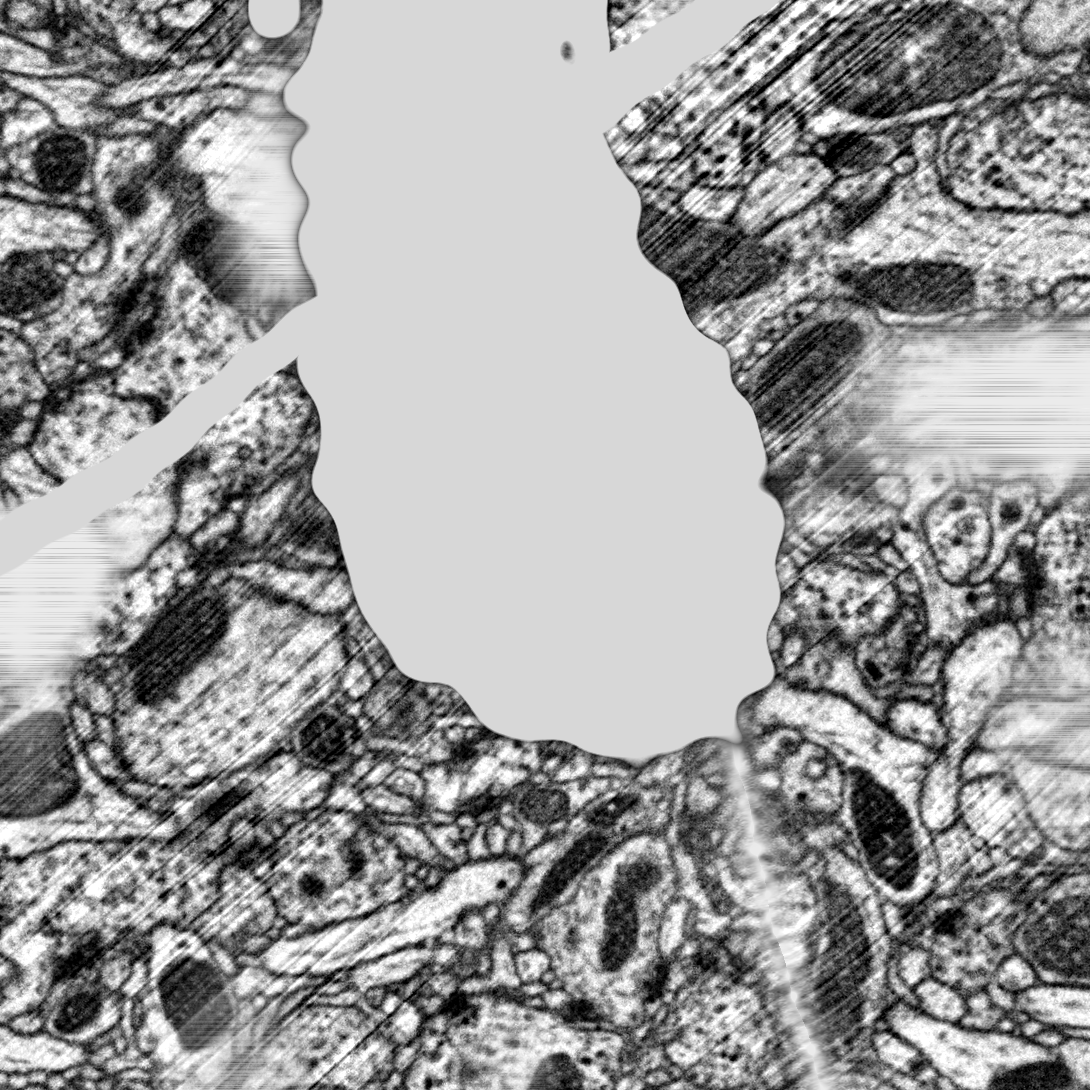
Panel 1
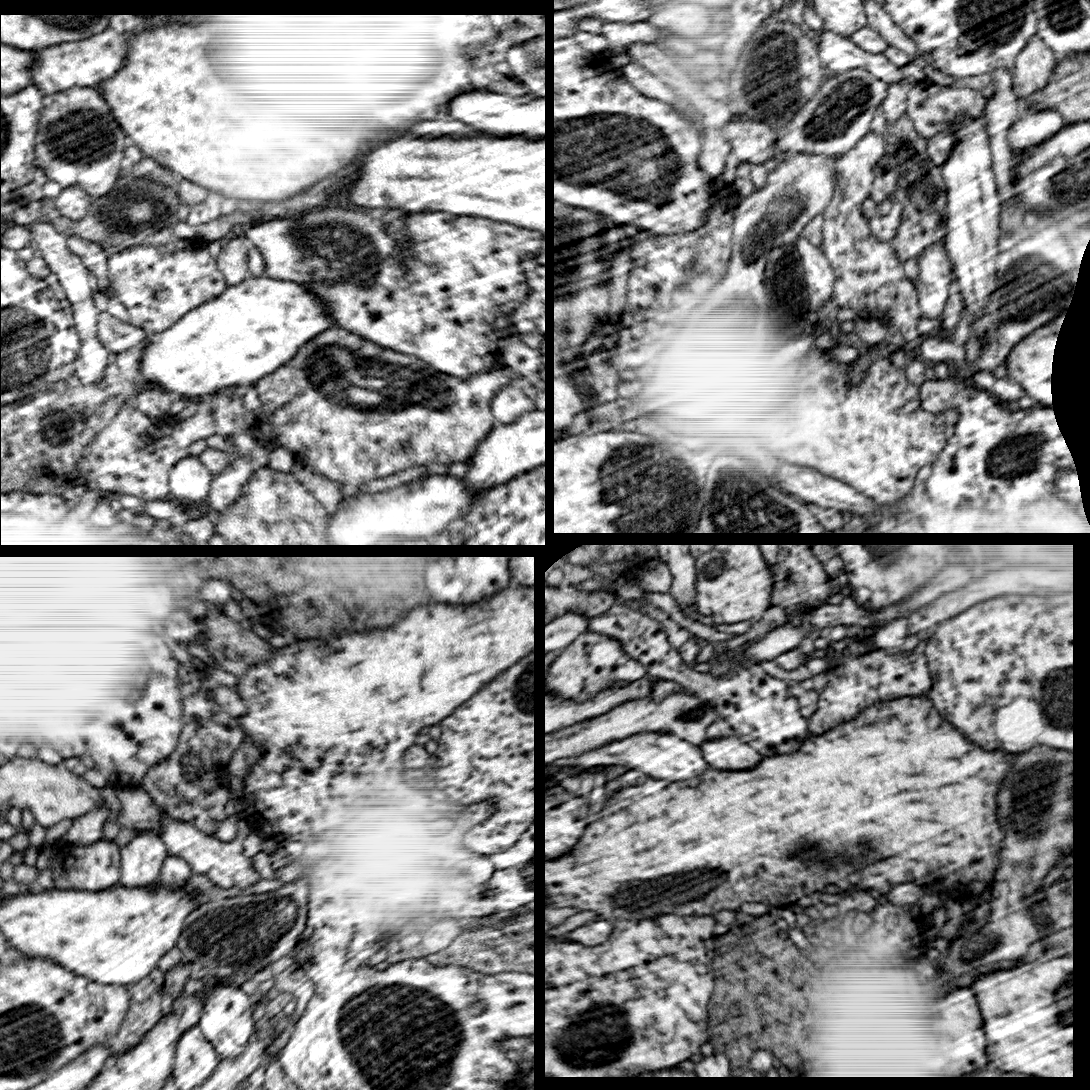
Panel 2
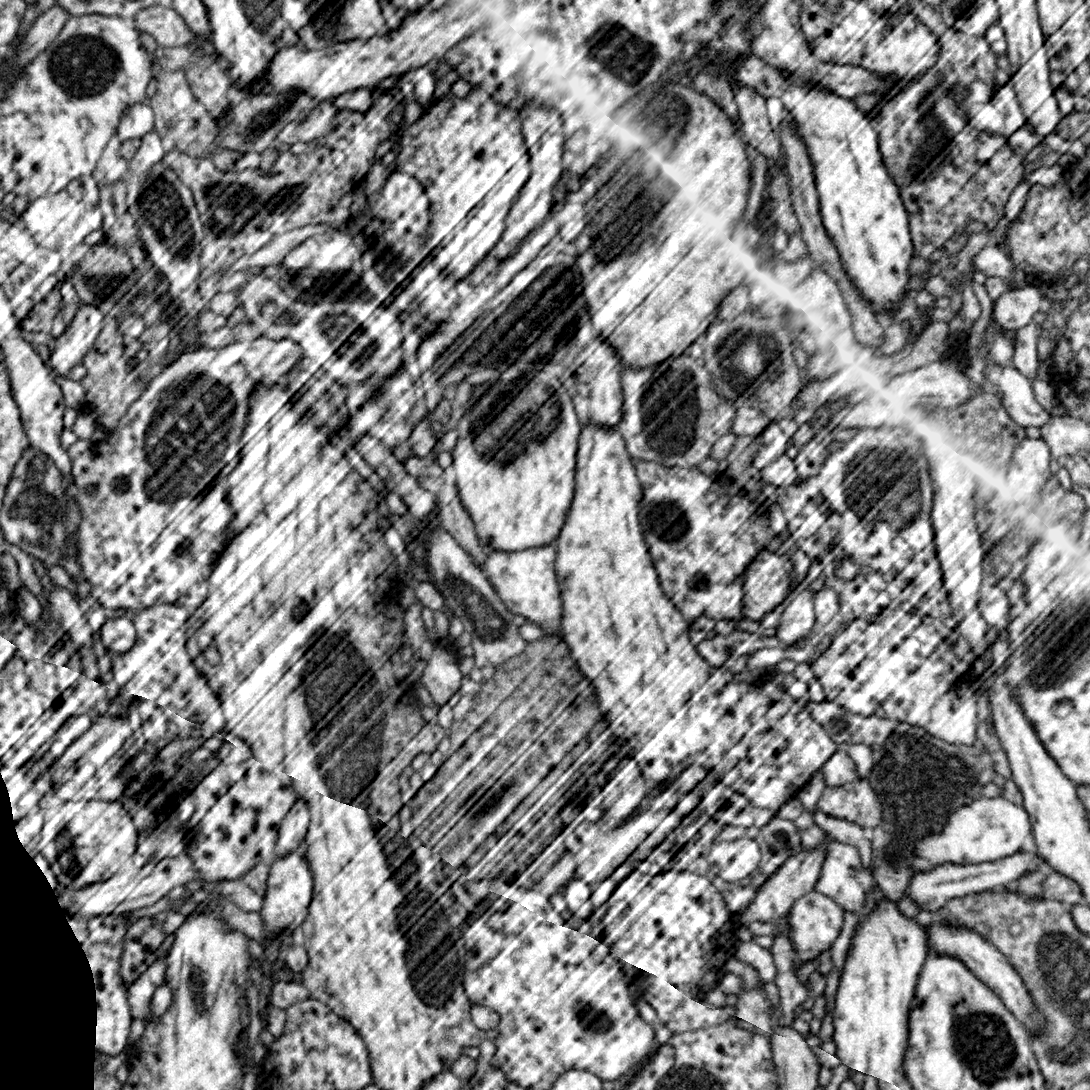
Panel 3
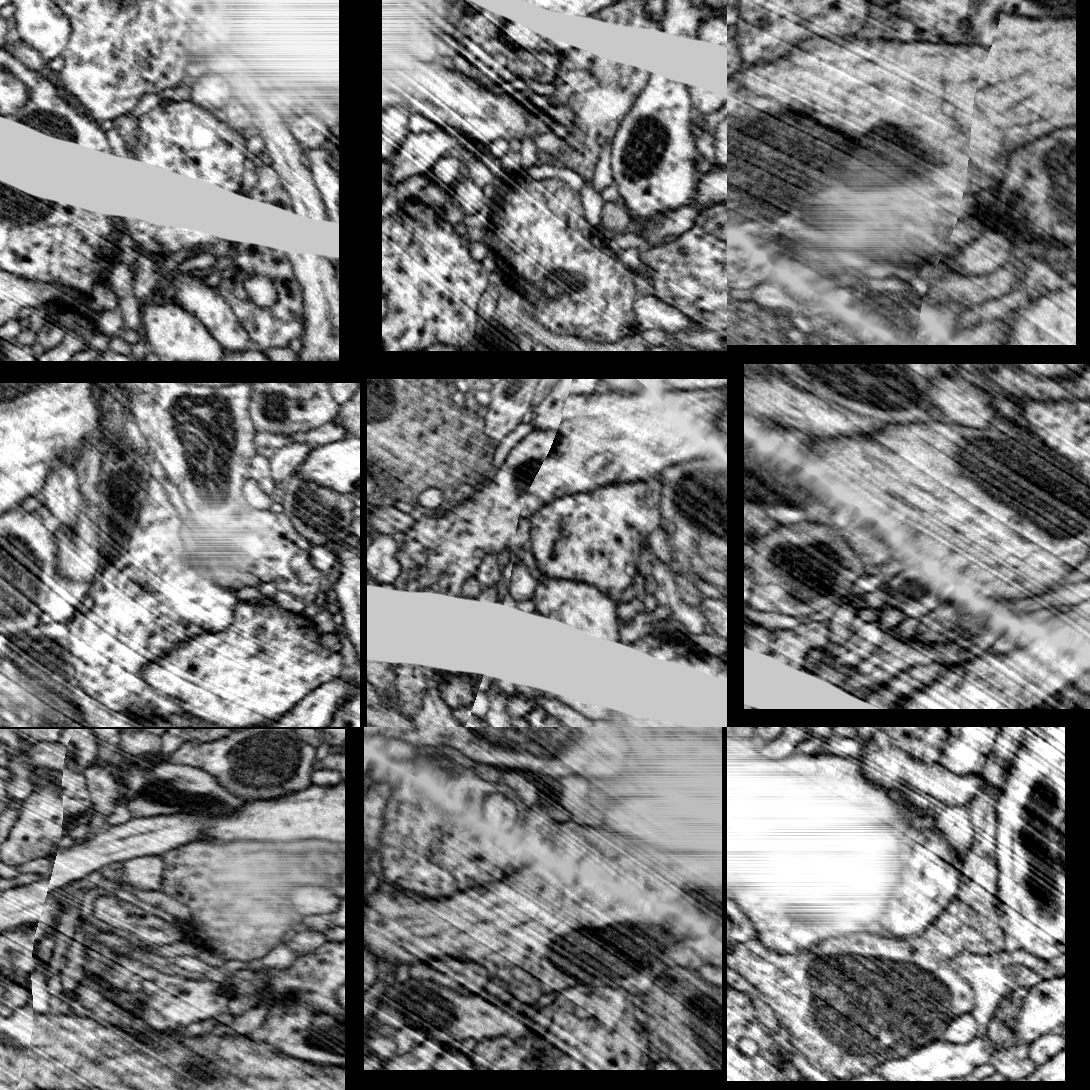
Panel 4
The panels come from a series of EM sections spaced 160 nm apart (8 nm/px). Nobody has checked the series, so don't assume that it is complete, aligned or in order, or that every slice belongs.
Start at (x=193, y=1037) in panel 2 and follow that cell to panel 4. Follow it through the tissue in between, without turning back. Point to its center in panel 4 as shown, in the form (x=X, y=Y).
(x=957, y=826)

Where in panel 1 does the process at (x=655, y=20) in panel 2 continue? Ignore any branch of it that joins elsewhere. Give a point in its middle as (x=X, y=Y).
(x=198, y=9)

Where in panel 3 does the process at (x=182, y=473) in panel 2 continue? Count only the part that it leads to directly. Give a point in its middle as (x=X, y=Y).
(x=1016, y=308)

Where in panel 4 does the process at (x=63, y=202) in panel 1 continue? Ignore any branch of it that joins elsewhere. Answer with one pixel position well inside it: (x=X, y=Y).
(x=279, y=407)

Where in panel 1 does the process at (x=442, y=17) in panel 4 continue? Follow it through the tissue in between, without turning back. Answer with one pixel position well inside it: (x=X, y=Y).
(x=408, y=783)

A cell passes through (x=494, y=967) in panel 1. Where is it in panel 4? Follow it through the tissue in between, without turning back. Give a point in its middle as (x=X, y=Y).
(x=391, y=129)

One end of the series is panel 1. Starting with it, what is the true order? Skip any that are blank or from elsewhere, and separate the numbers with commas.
1, 4, 3, 2

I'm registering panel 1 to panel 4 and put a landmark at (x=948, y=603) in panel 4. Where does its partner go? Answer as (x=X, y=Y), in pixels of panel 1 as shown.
(x=289, y=754)

